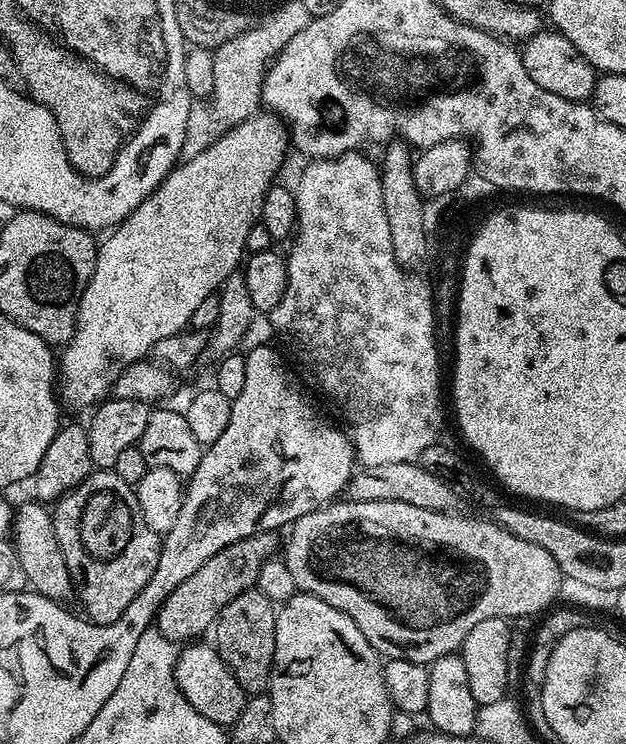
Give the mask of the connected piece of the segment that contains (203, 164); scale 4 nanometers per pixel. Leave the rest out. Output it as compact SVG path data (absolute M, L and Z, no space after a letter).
M257 114L248 120L243 120L238 126L231 128L225 136L218 138L218 142L214 142L214 146L210 146L202 154L198 154L198 158L190 158L173 168L168 173L168 177L128 217L105 235L108 237L102 240L96 253L94 274L85 286L84 293L80 296L80 305L76 308L76 333L70 337L67 344L63 345L61 352L64 353L59 353L58 356L58 396L65 405L67 405L66 403L93 403L92 405L95 405L97 402L103 401L125 368L143 361L155 343L161 341L162 338L185 331L191 325L192 315L194 310L198 310L199 304L204 299L219 293L224 280L230 277L232 271L239 269L245 259L244 242L247 234L260 219L260 207L264 201L266 190L271 188L277 179L276 171L283 166L284 151L289 151L289 148L290 137L287 127L277 117L271 114Z

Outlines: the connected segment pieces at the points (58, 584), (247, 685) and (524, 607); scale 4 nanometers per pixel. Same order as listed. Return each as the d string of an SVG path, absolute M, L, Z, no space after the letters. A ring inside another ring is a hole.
M31 503L17 507L12 517L11 542L18 554L18 562L22 562L22 570L26 573L31 591L57 602L67 601L67 596L71 597L74 589L66 560L62 558L58 546L56 521L53 513L44 509L47 507L43 503Z
M249 590L238 594L220 611L220 617L214 625L216 652L226 662L226 666L238 678L245 694L267 693L268 684L272 681L272 663L276 645L277 605L266 594Z
M344 498L293 520L290 525L292 533L289 534L288 541L285 544L283 541L282 544L282 558L286 566L290 566L290 574L294 574L297 589L316 595L327 605L342 610L342 614L351 618L381 657L427 666L440 657L453 655L459 651L467 634L470 634L470 630L478 626L479 622L492 617L502 617L507 620L524 616L536 618L547 613L560 596L560 580L562 581L560 567L558 562L554 562L554 558L550 558L550 554L546 554L546 550L542 550L542 546L534 546L534 542L526 542L510 534L496 523L495 519L479 520L476 516L460 515L438 510L422 510L422 506L410 506L410 502L358 502Z

